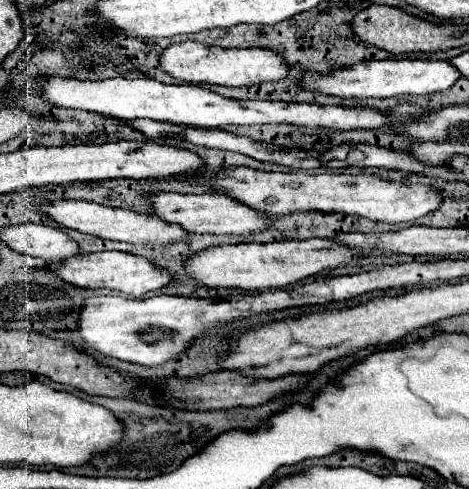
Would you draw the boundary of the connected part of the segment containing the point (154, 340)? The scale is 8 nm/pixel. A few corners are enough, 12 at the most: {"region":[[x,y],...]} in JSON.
{"region":[[92,296],[76,332],[156,366],[246,312],[228,298]]}

